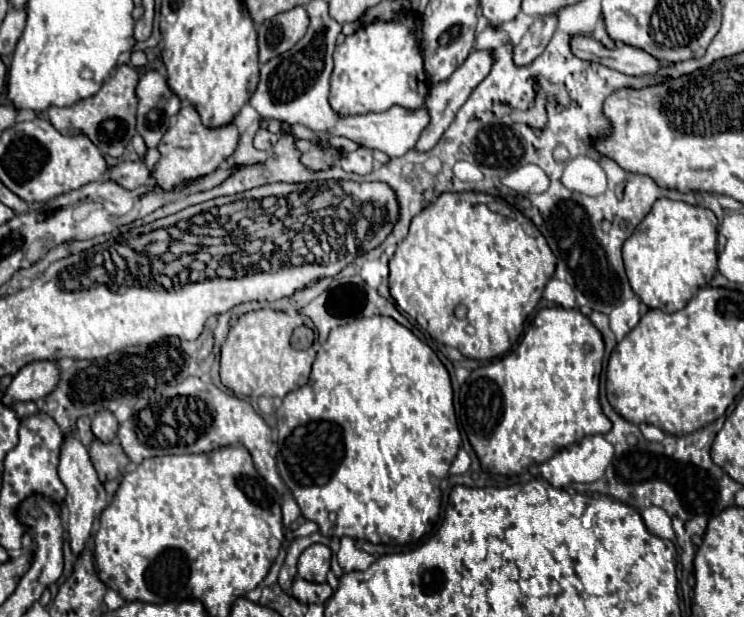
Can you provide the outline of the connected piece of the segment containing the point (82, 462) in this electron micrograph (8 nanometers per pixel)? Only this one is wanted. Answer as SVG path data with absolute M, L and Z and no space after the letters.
M75 435L65 437L63 447L61 447L61 459L59 459L59 479L63 481L63 485L67 487L67 497L65 503L69 507L69 543L71 543L71 551L75 557L81 555L85 543L89 541L95 521L99 519L99 515L103 513L103 509L107 507L107 499L105 499L105 489L89 461L89 453L87 449L81 445L81 441Z

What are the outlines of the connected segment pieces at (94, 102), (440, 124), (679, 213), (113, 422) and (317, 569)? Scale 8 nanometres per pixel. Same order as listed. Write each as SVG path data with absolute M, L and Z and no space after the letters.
M119 65L117 71L103 83L103 87L89 99L81 99L71 107L49 107L51 125L63 135L87 135L103 155L121 157L135 135L135 87L139 75L129 65Z
M473 51L473 53L467 57L467 61L451 75L451 79L447 79L445 83L439 83L439 85L435 85L435 87L431 87L431 91L427 93L427 99L425 99L427 109L429 109L429 115L431 115L431 123L425 127L423 135L419 137L419 143L415 145L415 151L427 153L427 151L431 151L431 149L437 145L437 141L439 141L441 135L443 135L443 131L451 125L451 121L453 121L457 109L467 101L467 97L473 93L473 89L489 75L491 63L495 63L493 51Z
M659 199L623 243L625 271L639 299L663 313L683 309L717 271L717 217L713 211L673 199Z
M99 411L97 417L93 419L93 425L91 425L93 435L95 435L101 443L111 443L111 441L115 441L117 427L119 427L119 423L117 423L117 419L115 419L109 411Z
M327 545L307 547L297 563L297 575L315 583L325 583L329 569L331 569L331 551Z

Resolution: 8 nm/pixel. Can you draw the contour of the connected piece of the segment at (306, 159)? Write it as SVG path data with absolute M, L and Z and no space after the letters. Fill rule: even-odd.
M295 139L295 147L301 153L301 163L311 171L325 171L339 163L341 149L335 149L329 143L319 141L307 141L307 139Z

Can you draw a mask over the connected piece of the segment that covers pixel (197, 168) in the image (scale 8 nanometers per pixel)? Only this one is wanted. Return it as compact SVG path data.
M183 105L175 117L175 125L163 135L159 143L159 161L151 169L151 179L163 187L163 191L175 191L177 185L189 183L191 179L201 179L215 171L237 147L237 129L235 125L227 125L221 129L207 129L203 127L197 111L193 105Z

